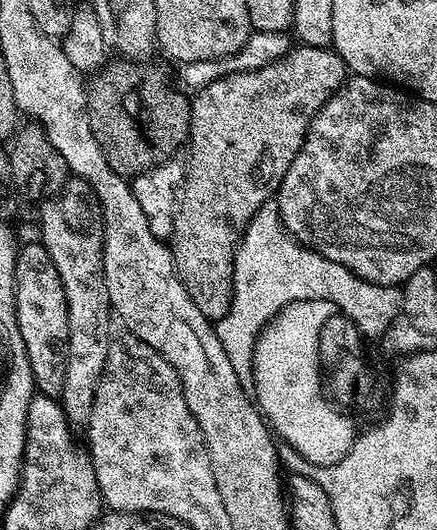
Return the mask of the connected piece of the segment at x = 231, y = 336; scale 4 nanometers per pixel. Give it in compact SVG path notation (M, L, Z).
M277 203L265 204L252 218L252 222L242 235L242 242L238 246L238 253L234 256L234 297L232 306L224 318L216 322L220 346L224 346L224 354L228 354L228 362L232 362L232 370L243 386L249 385L254 379L254 344L258 335L269 324L270 320L280 310L284 310L297 300L327 300L332 302L341 315L350 319L351 324L357 324L358 331L363 337L385 337L386 328L398 316L402 307L402 293L395 286L380 286L360 278L352 270L340 266L340 262L332 262L305 248L286 231L284 222L278 213Z

